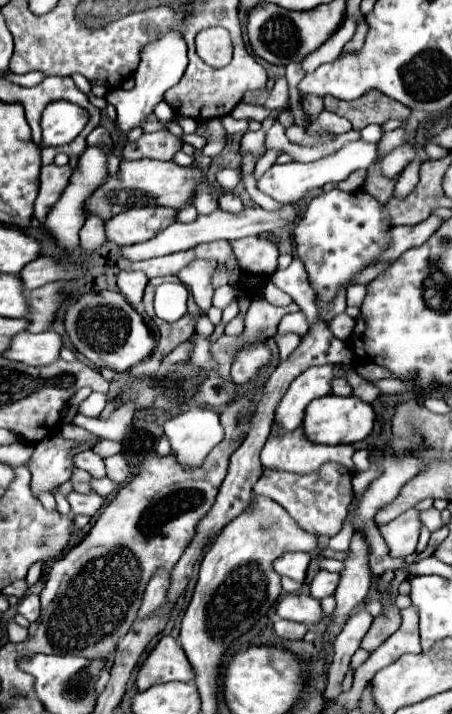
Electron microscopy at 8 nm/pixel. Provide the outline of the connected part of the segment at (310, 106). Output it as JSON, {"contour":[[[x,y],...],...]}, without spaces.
{"contour":[[[308,95],[308,97],[304,97],[304,101],[302,101],[302,107],[304,107],[304,113],[306,113],[306,117],[310,119],[310,121],[314,121],[320,113],[322,113],[322,97],[314,97],[314,95]]]}

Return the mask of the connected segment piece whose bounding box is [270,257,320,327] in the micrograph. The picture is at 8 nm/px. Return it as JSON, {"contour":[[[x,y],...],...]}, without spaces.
{"contour":[[[293,257],[289,267],[278,269],[276,273],[272,273],[270,279],[284,293],[292,295],[292,299],[298,303],[300,311],[306,315],[310,327],[316,325],[316,323],[320,323],[314,300],[315,294],[308,283],[306,269],[304,269],[304,265],[302,265],[300,259]]]}

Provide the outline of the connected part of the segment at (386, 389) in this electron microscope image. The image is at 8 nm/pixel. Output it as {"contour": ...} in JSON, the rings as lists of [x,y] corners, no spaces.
{"contour":[[[382,379],[382,381],[376,381],[376,385],[380,387],[382,393],[406,393],[406,385],[400,383],[398,379]]]}

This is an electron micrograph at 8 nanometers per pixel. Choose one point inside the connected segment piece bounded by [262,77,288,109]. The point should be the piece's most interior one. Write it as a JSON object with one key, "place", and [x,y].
{"place":[279,94]}

